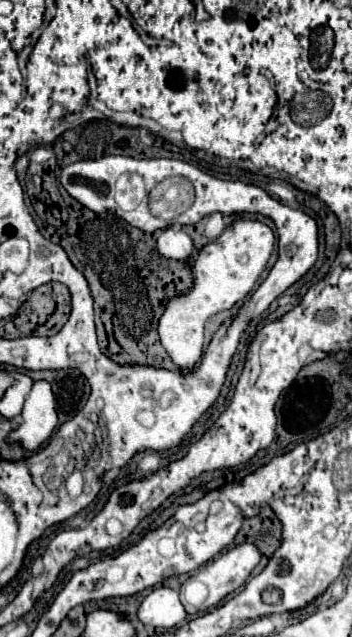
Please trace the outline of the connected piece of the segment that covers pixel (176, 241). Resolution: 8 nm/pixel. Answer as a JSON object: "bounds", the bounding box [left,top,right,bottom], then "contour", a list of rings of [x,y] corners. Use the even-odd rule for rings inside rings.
{"bounds":[156,228,192,258],"contour":[[[166,228],[158,238],[156,251],[165,258],[188,258],[192,252],[192,240],[178,228]]]}

